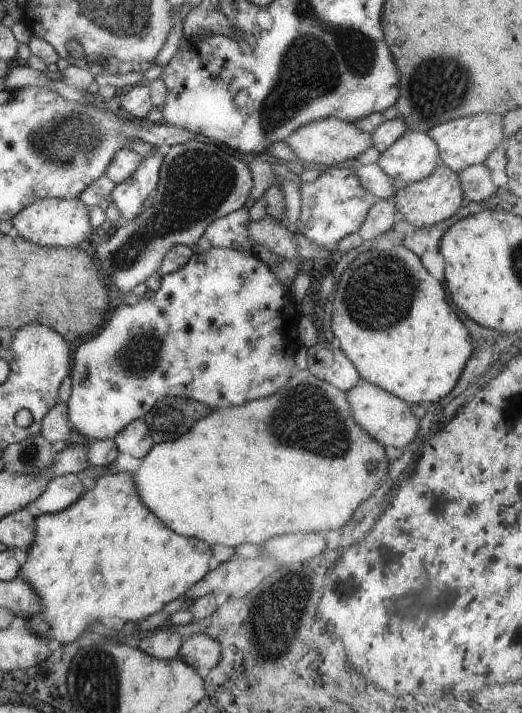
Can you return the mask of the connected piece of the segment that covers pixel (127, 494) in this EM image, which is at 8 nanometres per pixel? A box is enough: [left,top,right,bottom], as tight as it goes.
[18,472,212,644]

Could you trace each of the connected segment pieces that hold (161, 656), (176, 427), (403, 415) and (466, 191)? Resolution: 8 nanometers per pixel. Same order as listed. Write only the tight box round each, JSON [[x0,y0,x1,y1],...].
[[138,628,184,660],[142,397,211,444],[346,380,420,450],[458,163,500,202]]

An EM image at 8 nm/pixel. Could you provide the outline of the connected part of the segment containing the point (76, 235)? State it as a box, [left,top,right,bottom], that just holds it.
[12,198,91,247]

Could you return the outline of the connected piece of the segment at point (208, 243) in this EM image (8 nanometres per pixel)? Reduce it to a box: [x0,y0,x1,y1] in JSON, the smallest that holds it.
[196,207,253,252]

